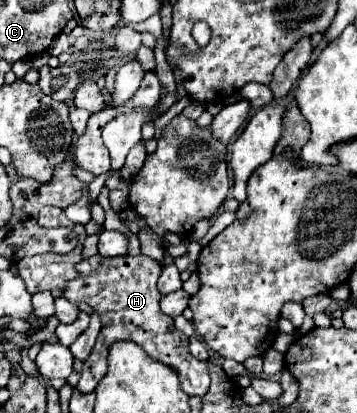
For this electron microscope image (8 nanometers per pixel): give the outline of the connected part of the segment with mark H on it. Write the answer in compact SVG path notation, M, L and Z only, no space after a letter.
M93 255L89 259L83 259L77 265L79 277L69 281L69 289L65 291L65 299L77 303L85 301L87 305L93 305L93 309L101 315L101 333L97 337L97 343L91 351L91 355L83 361L81 379L77 383L77 391L91 393L97 387L97 381L105 375L105 353L107 347L113 341L129 339L135 341L145 349L145 353L165 365L171 365L179 373L181 387L187 395L199 395L203 397L209 389L209 373L205 369L205 363L195 359L189 353L189 337L175 329L173 319L159 309L159 297L157 291L157 279L161 273L161 265L145 255L125 255L125 257L101 257Z

